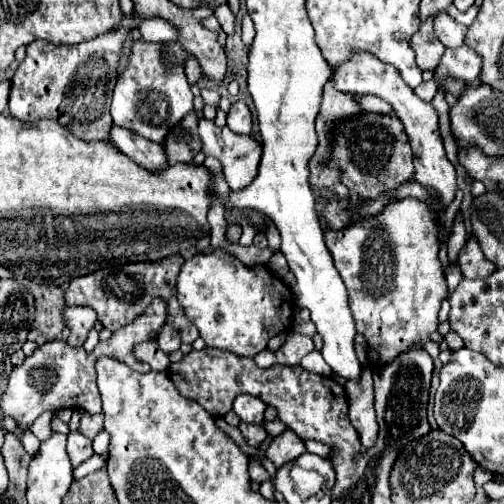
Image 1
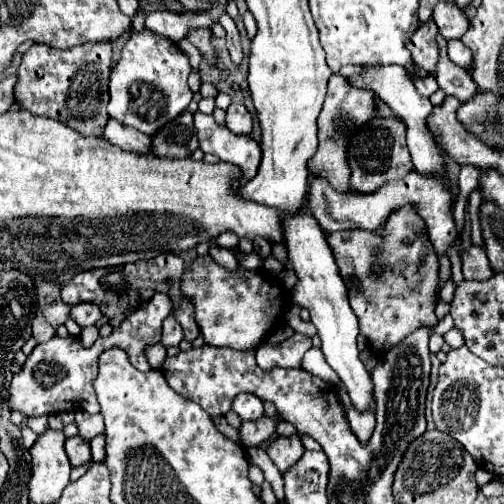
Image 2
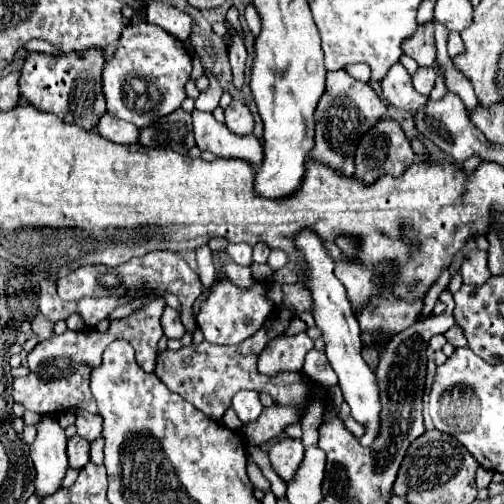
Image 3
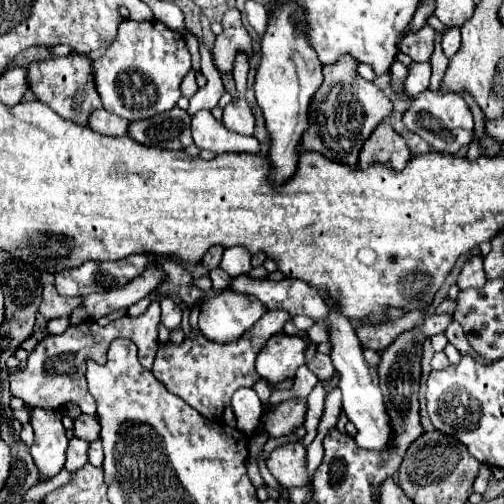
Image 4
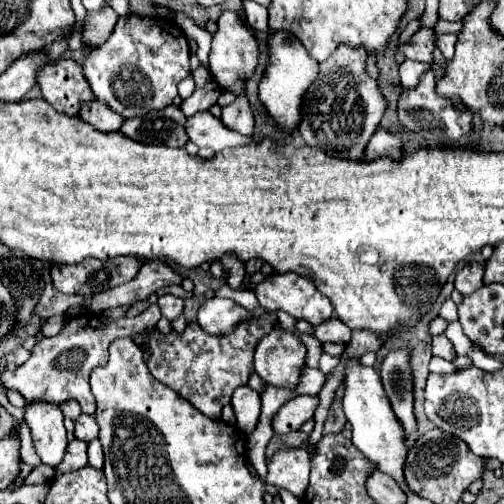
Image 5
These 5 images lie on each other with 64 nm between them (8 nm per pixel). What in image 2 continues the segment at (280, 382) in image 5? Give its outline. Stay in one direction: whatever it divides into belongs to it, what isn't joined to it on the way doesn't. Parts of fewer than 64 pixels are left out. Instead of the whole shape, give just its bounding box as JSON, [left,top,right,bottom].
[256,334,312,370]

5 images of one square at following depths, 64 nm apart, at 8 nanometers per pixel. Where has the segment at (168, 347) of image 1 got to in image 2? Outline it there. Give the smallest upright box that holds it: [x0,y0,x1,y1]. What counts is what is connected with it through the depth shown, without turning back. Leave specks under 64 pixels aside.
[162,314,184,346]

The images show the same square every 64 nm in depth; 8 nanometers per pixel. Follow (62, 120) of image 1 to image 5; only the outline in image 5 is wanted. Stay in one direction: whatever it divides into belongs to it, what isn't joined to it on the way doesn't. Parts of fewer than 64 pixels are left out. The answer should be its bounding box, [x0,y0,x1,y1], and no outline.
[36,60,94,116]

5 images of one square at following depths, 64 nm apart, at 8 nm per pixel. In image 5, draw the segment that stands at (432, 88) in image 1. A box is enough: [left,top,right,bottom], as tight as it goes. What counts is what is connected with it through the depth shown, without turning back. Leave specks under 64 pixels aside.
[400,60,430,88]

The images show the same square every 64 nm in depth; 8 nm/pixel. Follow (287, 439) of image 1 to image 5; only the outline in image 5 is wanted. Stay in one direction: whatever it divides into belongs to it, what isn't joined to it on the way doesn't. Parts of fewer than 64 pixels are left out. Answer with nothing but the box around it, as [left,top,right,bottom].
[266,448,310,496]

